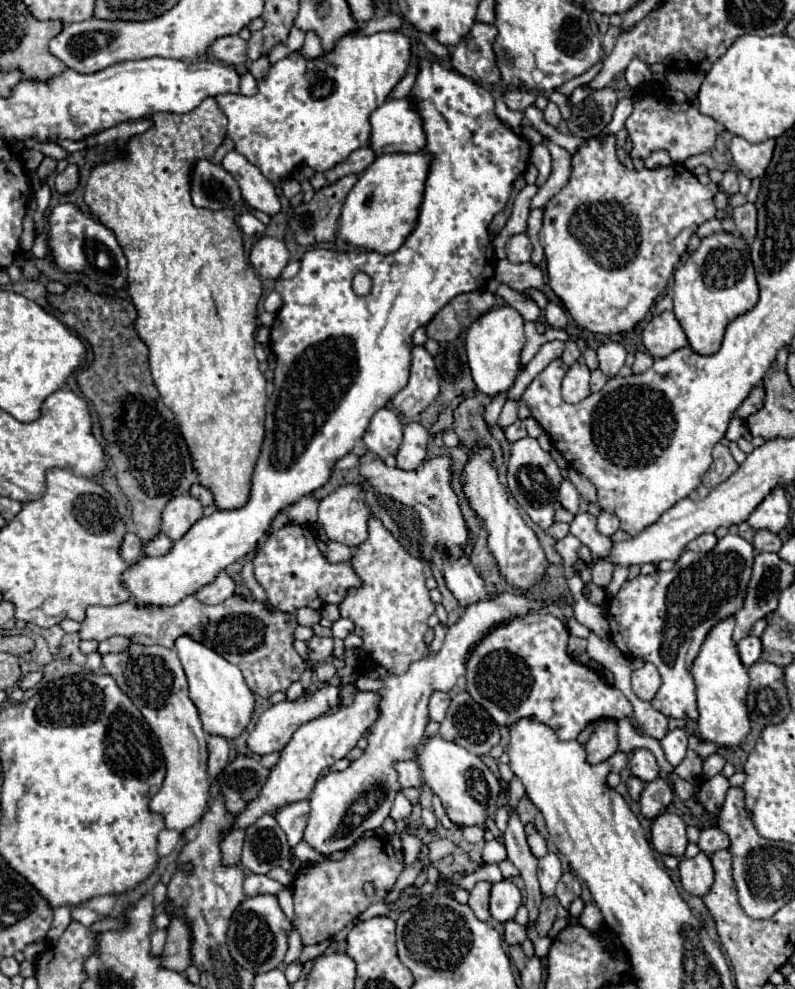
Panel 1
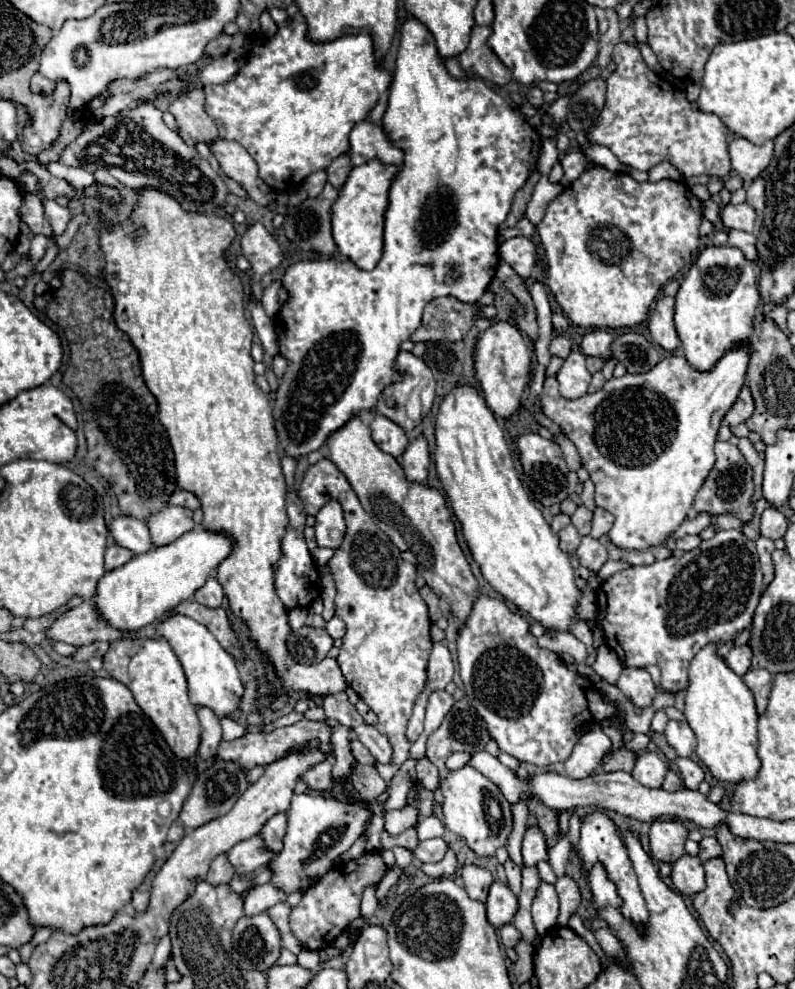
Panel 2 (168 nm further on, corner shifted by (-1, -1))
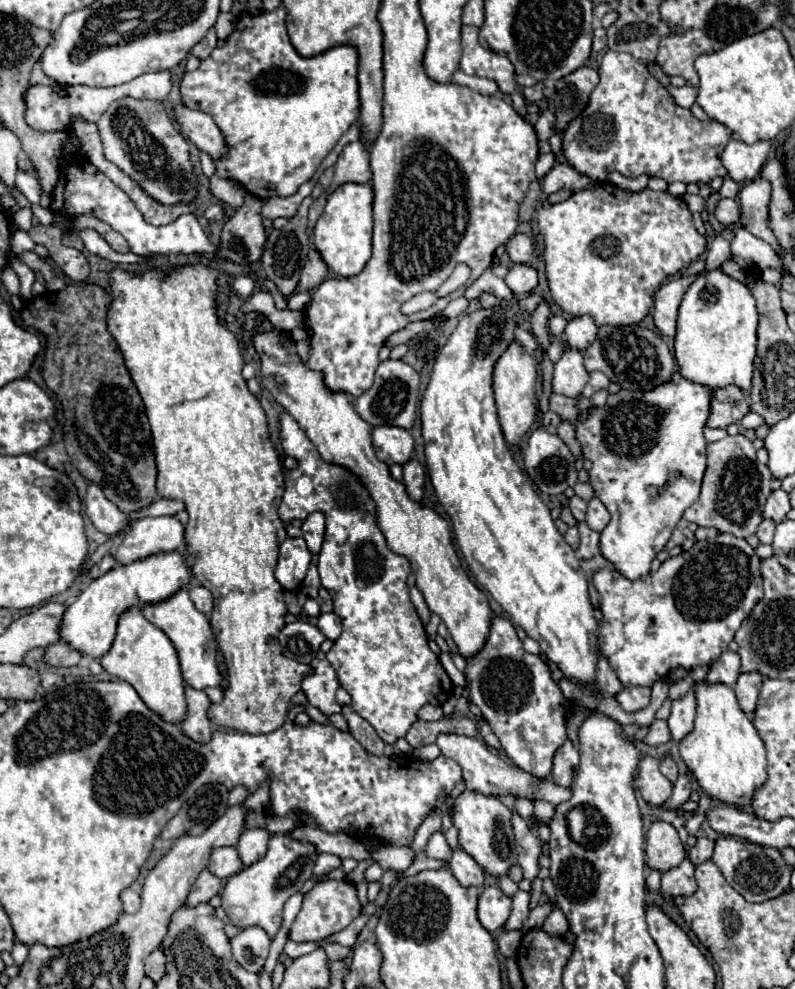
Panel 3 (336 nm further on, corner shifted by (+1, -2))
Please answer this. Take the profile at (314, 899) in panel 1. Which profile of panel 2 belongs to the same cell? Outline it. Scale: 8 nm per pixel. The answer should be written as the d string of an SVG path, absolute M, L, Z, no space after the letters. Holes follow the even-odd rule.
M368 853L358 859L352 859L348 863L340 863L338 867L332 867L322 879L316 881L304 895L300 905L296 905L290 913L290 929L294 937L300 941L306 949L326 949L334 943L334 939L348 929L348 925L360 917L360 901L362 891L368 883L378 885L384 877L384 863L378 853Z

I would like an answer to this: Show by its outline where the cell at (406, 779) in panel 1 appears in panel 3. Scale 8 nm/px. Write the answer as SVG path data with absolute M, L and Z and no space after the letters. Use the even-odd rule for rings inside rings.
M324 652L316 654L316 660L312 660L314 674L306 676L302 680L302 690L308 696L308 702L322 710L326 716L334 712L342 712L342 706L336 702L336 672L332 672L332 666L326 660Z

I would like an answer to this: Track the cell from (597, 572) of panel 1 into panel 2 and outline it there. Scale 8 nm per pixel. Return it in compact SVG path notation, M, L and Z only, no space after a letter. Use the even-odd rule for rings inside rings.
M586 535L586 537L582 537L580 547L576 549L576 557L578 557L582 567L598 571L606 563L606 559L608 559L606 545L602 545L598 539Z

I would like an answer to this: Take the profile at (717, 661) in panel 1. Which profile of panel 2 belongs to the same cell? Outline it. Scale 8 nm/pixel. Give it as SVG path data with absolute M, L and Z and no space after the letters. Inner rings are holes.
M706 645L690 665L690 683L686 689L684 715L696 733L696 755L712 777L722 783L740 783L754 779L760 771L758 759L758 713L752 691L744 685L724 659L716 655L716 645Z

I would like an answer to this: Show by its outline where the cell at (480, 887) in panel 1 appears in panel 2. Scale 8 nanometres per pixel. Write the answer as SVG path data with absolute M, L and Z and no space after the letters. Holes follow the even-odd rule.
M462 865L460 875L464 879L464 889L472 899L478 901L486 901L488 897L488 889L494 881L494 877L490 875L488 869L478 867L478 865Z

